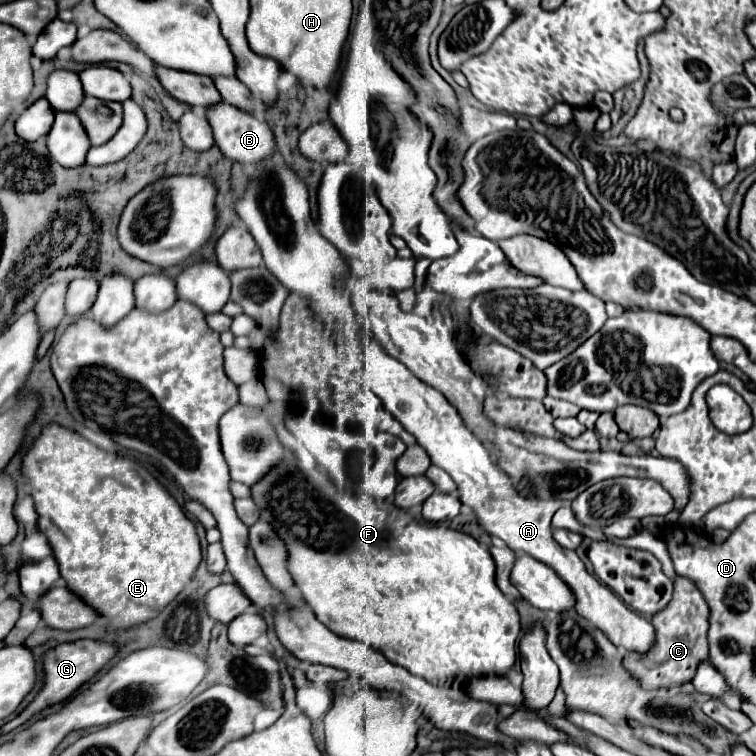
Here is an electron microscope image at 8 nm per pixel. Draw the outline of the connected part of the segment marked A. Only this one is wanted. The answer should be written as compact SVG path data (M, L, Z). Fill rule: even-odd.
M368 338L362 350L362 380L364 384L382 400L384 408L402 422L402 426L416 438L416 442L428 452L434 466L446 470L458 486L460 500L468 508L474 510L478 524L492 536L502 538L514 552L526 552L536 560L548 564L564 582L568 582L576 594L576 610L598 630L604 630L608 640L614 646L622 646L628 652L648 654L656 644L654 626L632 612L622 600L608 590L602 582L598 582L592 574L586 572L584 562L576 556L576 552L558 546L552 540L552 514L564 504L562 500L526 500L520 494L512 492L512 480L496 466L488 448L466 428L460 418L456 406L438 394L436 388L418 380L402 362L392 358L376 338Z

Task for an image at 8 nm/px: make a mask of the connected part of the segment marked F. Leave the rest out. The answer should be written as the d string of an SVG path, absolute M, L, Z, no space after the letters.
M288 456L276 470L268 472L256 486L252 486L252 498L262 508L262 518L272 522L272 526L278 530L278 534L288 542L288 570L292 570L292 578L296 586L300 588L304 600L312 606L316 618L334 634L344 638L356 638L376 650L380 650L392 664L398 664L406 668L408 672L426 678L430 684L438 688L464 688L464 684L470 678L482 678L482 676L506 676L514 662L516 662L516 642L520 638L522 626L520 626L520 614L510 602L502 590L496 584L496 564L486 548L482 548L480 542L476 542L472 536L462 534L452 528L444 526L422 526L418 524L406 510L400 510L394 506L392 498L380 502L374 498L368 498L368 494L362 494L360 498L352 494L340 494L332 482L328 482L328 476L324 472L314 470L314 474L302 474L298 468L296 458Z

